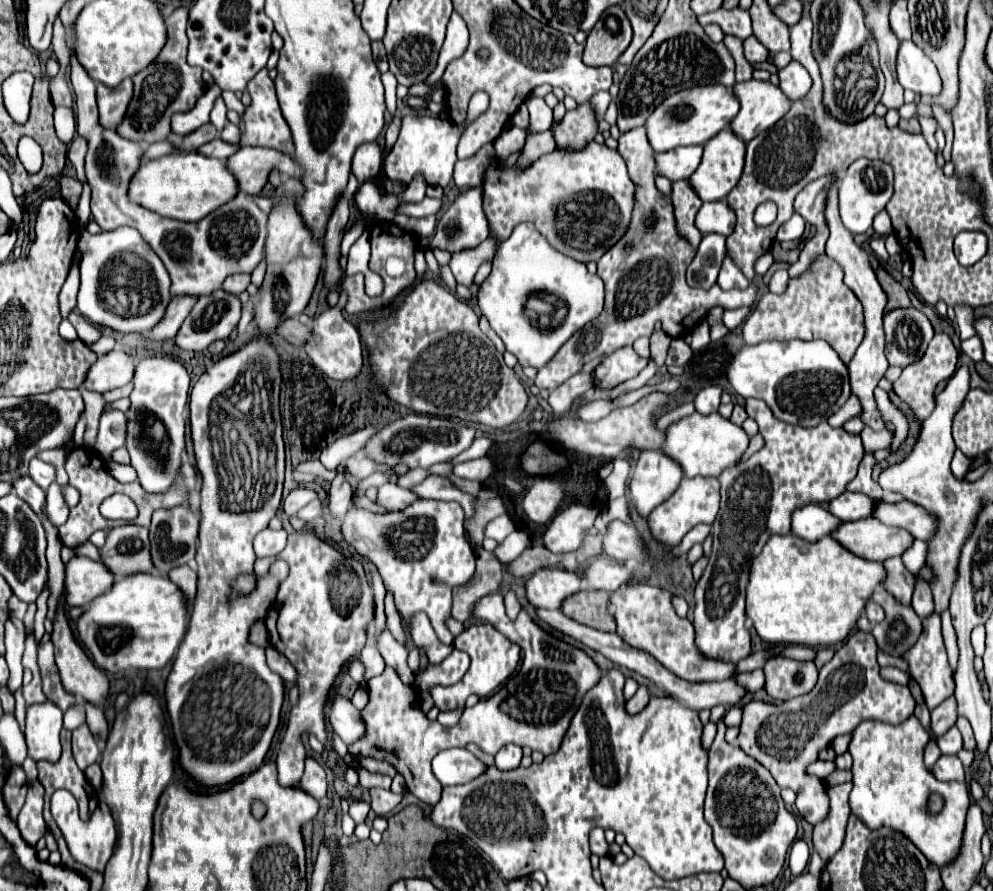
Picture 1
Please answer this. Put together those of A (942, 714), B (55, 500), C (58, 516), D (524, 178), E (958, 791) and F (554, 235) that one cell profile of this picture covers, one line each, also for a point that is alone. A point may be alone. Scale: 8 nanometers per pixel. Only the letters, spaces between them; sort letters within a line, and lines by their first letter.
A
B C
D F
E

